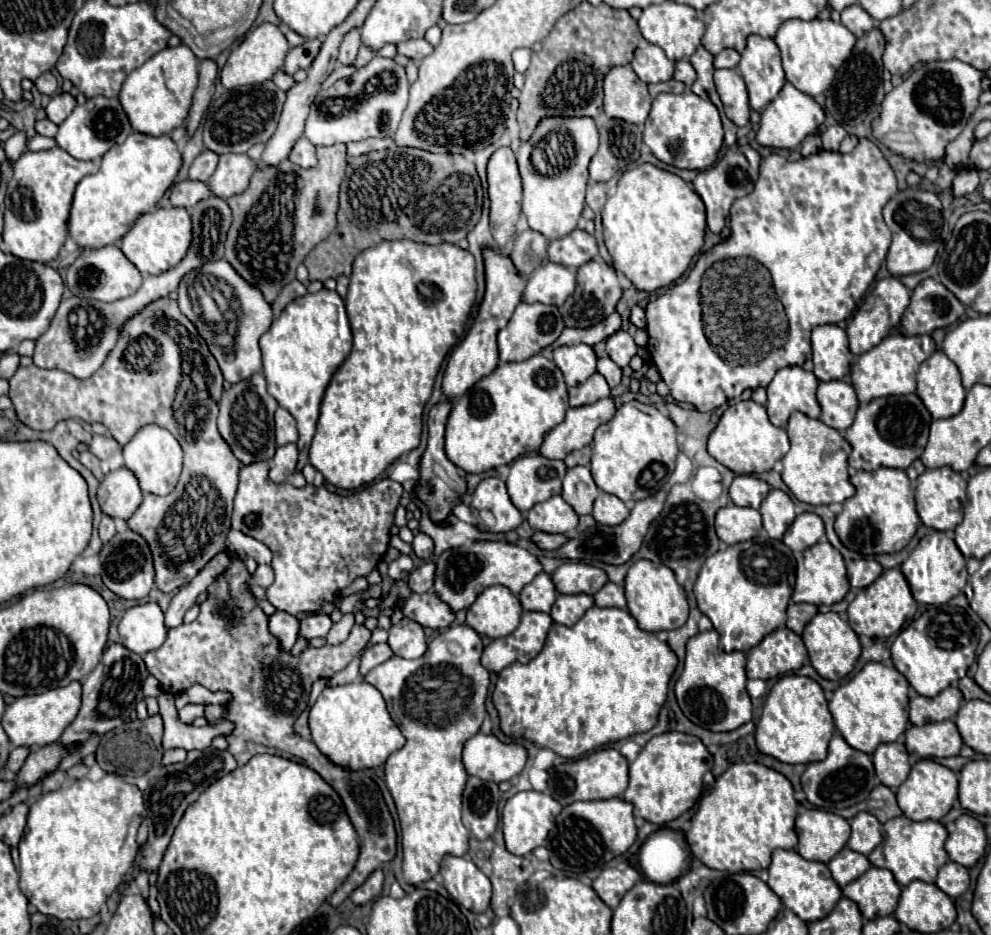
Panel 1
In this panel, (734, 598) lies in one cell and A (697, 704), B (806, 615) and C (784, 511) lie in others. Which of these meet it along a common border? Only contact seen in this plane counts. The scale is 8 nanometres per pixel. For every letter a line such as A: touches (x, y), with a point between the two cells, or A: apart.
A: touches (721, 646)
B: touches (786, 613)
C: touches (772, 538)

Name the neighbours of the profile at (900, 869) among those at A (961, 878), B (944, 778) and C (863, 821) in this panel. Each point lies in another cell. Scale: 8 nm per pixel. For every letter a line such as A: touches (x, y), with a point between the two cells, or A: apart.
A: touches (939, 869)
B: touches (921, 820)
C: touches (881, 839)

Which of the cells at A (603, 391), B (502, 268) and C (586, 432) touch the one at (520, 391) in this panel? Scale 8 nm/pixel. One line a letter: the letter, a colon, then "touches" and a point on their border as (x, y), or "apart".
A: touches (568, 397)
B: touches (476, 381)
C: touches (553, 429)

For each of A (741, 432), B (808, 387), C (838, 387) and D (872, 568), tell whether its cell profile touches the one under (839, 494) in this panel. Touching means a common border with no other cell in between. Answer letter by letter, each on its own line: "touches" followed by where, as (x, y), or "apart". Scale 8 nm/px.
A: touches (788, 442)
B: touches (801, 413)
C: touches (830, 426)
D: apart

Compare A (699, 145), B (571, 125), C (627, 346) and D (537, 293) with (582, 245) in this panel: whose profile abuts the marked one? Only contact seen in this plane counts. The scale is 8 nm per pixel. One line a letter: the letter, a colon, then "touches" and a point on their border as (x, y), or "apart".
A: apart
B: touches (565, 234)
C: apart
D: touches (560, 265)

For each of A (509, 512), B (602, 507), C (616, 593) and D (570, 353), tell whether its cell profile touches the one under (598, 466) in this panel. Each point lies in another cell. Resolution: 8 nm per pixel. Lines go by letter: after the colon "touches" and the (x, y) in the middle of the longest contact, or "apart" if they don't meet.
A: apart
B: touches (616, 496)
C: apart
D: apart

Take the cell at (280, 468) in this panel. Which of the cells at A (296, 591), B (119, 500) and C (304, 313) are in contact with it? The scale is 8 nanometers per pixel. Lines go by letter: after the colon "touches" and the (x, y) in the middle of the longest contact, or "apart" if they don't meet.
A: touches (270, 479)
B: apart
C: touches (297, 456)

